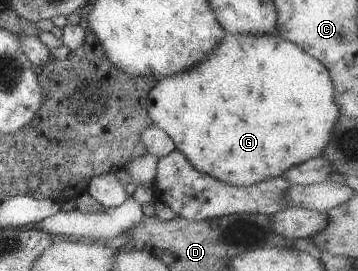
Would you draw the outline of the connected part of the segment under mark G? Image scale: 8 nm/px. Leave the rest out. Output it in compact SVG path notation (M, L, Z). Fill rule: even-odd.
M227 32L204 61L201 60L182 73L156 80L147 95L146 111L152 120L152 124L163 130L171 138L176 149L181 152L195 170L225 184L244 187L273 177L281 177L289 167L321 156L330 140L333 125L341 115L334 101L334 88L328 70L312 56L303 52L299 45L290 43L273 34L241 35Z

